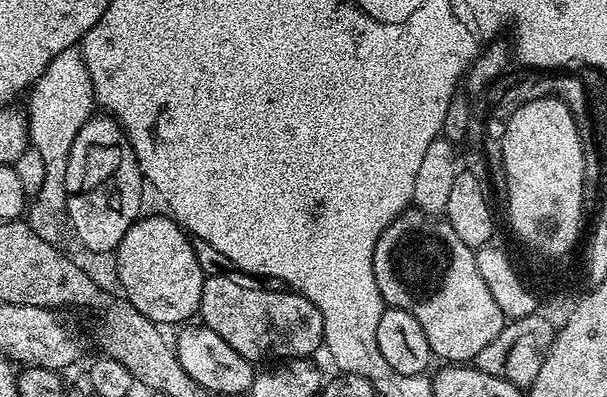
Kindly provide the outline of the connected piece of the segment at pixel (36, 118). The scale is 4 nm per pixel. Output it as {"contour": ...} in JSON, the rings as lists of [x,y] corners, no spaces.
{"contour":[[[76,46],[66,48],[66,52],[58,52],[50,64],[46,64],[46,72],[38,76],[38,80],[27,91],[28,106],[26,113],[28,115],[28,140],[33,147],[36,147],[42,154],[45,165],[46,176],[42,183],[40,193],[35,195],[36,202],[27,207],[26,221],[32,227],[32,231],[42,240],[50,243],[57,241],[56,237],[60,234],[60,222],[62,226],[62,215],[64,209],[64,177],[66,176],[66,164],[70,160],[70,148],[74,144],[74,139],[78,137],[78,132],[82,132],[82,124],[86,124],[89,118],[93,117],[94,107],[96,106],[96,97],[94,88],[90,80],[90,74],[84,63],[83,53]]]}

